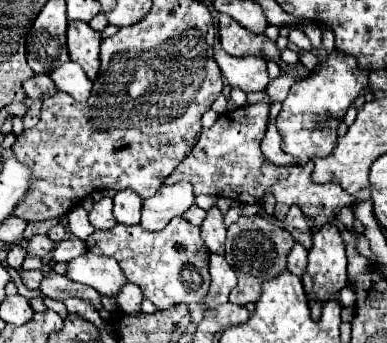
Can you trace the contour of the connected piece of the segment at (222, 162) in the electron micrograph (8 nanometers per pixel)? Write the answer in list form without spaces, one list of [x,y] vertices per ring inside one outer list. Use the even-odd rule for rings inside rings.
[[[245,104],[231,110],[227,116],[219,116],[211,128],[201,132],[191,154],[164,180],[164,184],[171,185],[180,179],[189,180],[197,196],[225,196],[239,204],[261,204],[263,198],[271,194],[277,206],[299,206],[307,218],[315,220],[317,228],[333,222],[335,214],[341,208],[353,208],[355,200],[347,192],[343,192],[338,184],[311,182],[313,162],[307,162],[303,166],[277,166],[261,154],[261,140],[265,136],[267,118],[267,104]]]

